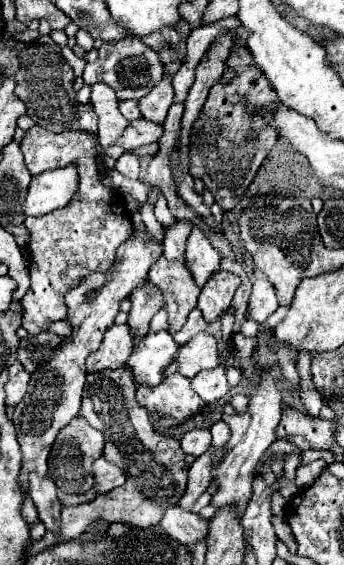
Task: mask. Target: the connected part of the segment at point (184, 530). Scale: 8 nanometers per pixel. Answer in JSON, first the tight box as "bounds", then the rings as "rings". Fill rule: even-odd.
{"bounds":[159,506,209,548],"rings":[[[171,506],[161,524],[159,524],[171,538],[179,540],[181,544],[193,548],[199,540],[205,540],[205,532],[209,532],[209,522],[201,520],[197,514],[193,512],[185,512],[181,508]]]}

